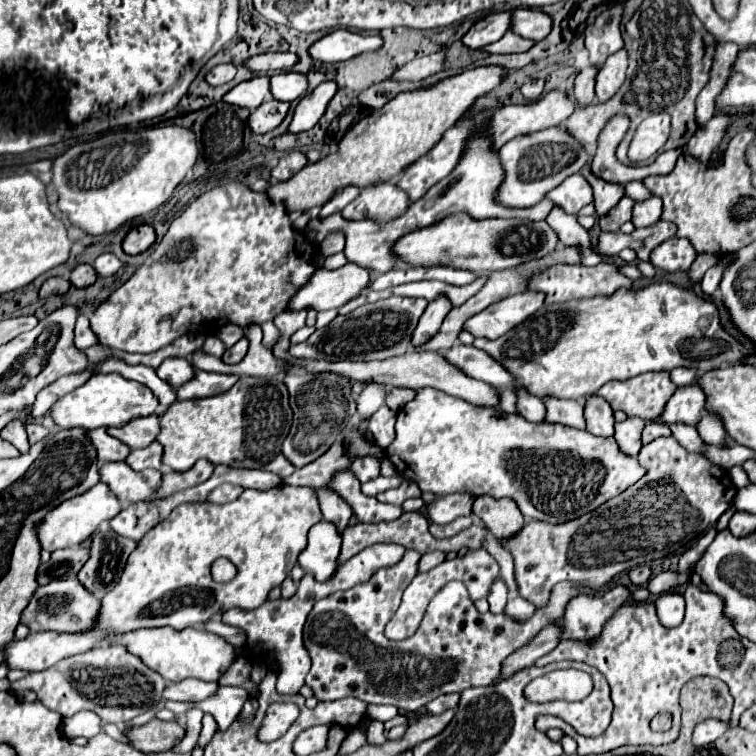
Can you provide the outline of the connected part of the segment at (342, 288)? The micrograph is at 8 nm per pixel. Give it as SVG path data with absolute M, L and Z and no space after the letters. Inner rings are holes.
M347 263L335 271L317 267L311 279L289 299L287 311L337 309L349 299L361 295L367 285L369 269L361 269L359 265Z

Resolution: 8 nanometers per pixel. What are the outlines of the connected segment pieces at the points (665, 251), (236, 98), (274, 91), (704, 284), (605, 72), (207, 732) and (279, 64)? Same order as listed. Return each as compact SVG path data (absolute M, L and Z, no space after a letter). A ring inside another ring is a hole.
M671 237L651 253L651 263L661 271L675 273L675 271L687 271L695 261L695 257L697 253L693 245L689 245L689 241Z
M259 75L259 77L253 77L249 81L235 85L223 99L233 105L241 105L253 111L265 101L267 93L269 93L269 75Z
M277 73L271 75L271 95L279 101L295 101L307 91L307 75L303 73Z
M711 267L711 269L705 273L703 281L701 281L701 289L703 289L703 293L705 293L705 295L709 295L709 297L711 297L711 295L715 295L715 291L719 289L721 277L723 277L721 269L719 269L719 267Z
M621 49L613 53L599 69L597 85L595 85L597 101L607 101L617 93L617 89L625 81L625 71L627 71L627 51Z
M204 714L202 719L201 735L199 735L199 741L197 741L197 745L199 745L199 747L205 747L205 745L207 745L207 743L213 739L215 731L217 731L215 719L211 717L210 714Z
M285 51L285 53L261 53L261 55L253 55L243 65L251 73L273 73L273 71L289 69L295 63L297 63L297 55L291 53L291 51Z

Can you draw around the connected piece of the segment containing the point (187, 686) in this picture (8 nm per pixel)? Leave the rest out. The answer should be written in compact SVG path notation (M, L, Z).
M185 679L179 683L169 683L165 687L165 699L173 701L203 701L217 691L217 683L207 683L201 679Z

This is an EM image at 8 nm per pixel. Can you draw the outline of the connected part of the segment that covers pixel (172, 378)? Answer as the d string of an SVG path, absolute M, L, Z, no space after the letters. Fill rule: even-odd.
M173 357L165 363L161 363L161 367L157 369L159 377L169 381L173 387L181 387L185 385L187 381L191 381L195 377L195 367L187 361L187 359L179 359L179 357Z

